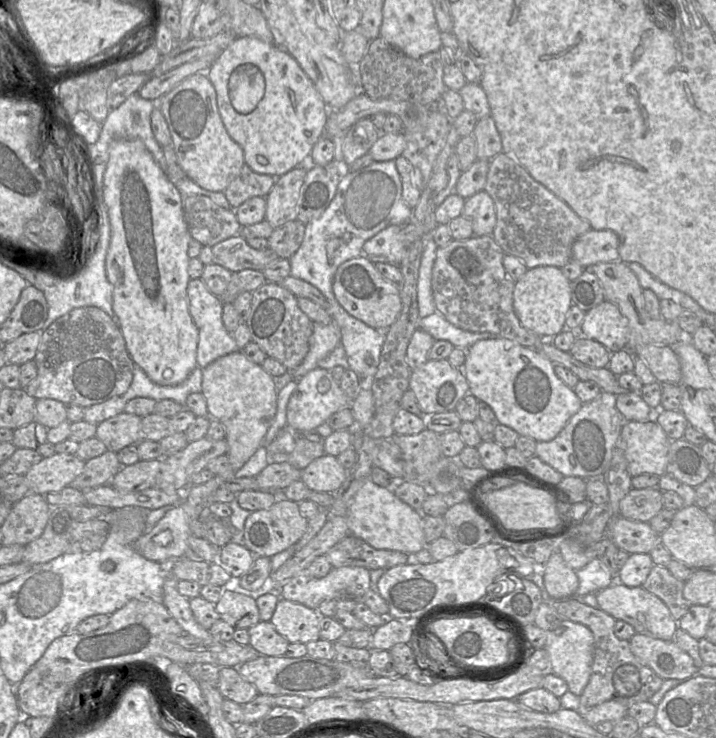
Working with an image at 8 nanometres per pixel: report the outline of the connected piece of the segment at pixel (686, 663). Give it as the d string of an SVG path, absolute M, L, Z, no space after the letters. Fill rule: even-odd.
M635 633L629 640L634 656L662 679L687 680L697 675L692 658L672 640Z

